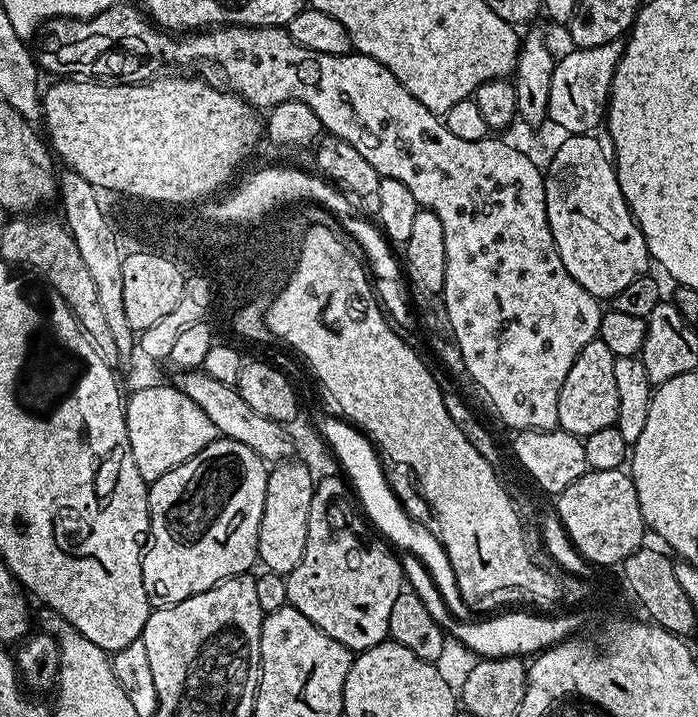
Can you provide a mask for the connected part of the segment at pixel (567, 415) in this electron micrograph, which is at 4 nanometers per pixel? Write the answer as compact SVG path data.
M599 338L582 346L558 394L558 425L563 431L583 438L594 434L594 430L606 430L615 425L618 414L618 390L614 383L615 361L616 357L610 354L606 342Z

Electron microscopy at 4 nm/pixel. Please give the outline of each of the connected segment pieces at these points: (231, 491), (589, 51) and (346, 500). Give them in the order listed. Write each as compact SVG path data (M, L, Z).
M218 438L194 458L151 481L148 490L148 515L152 518L150 543L142 560L142 582L149 597L161 605L177 604L194 594L202 594L231 576L251 573L258 557L258 526L266 502L269 469L250 446Z
M606 42L602 46L590 46L589 48L573 47L571 51L564 57L561 55L554 66L554 78L550 82L548 120L556 123L561 128L561 133L583 136L595 133L597 131L595 128L605 123L612 78L620 55L624 53L624 45L620 42Z
M319 477L310 498L306 550L302 562L286 576L288 604L359 654L389 639L390 610L405 584L397 553L370 527L349 481Z

